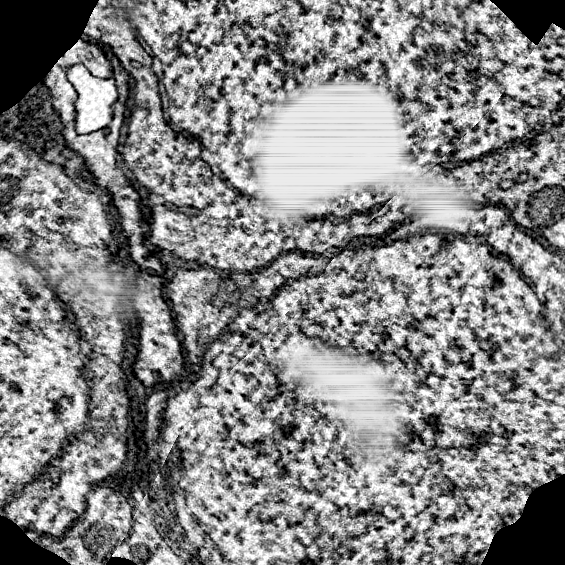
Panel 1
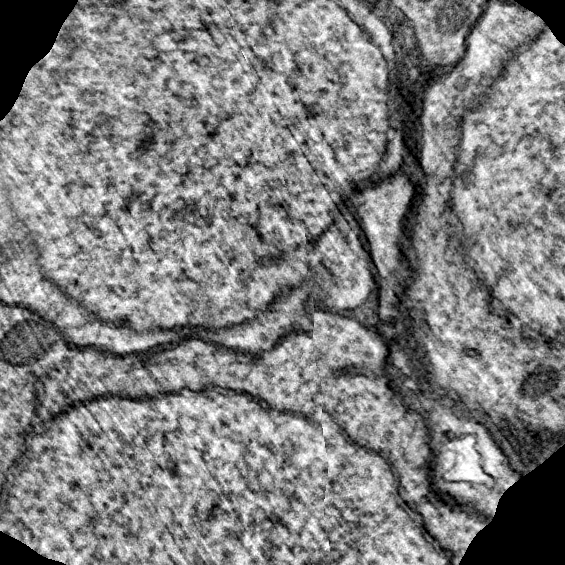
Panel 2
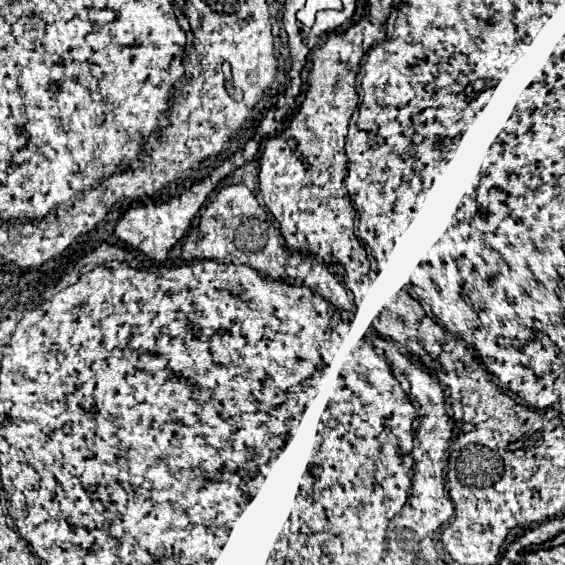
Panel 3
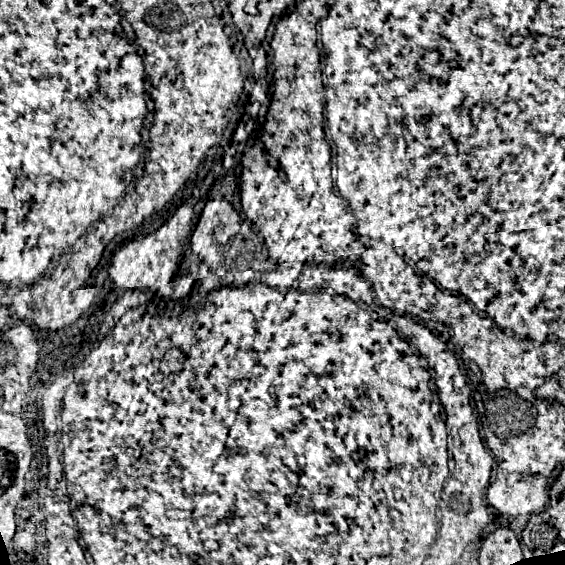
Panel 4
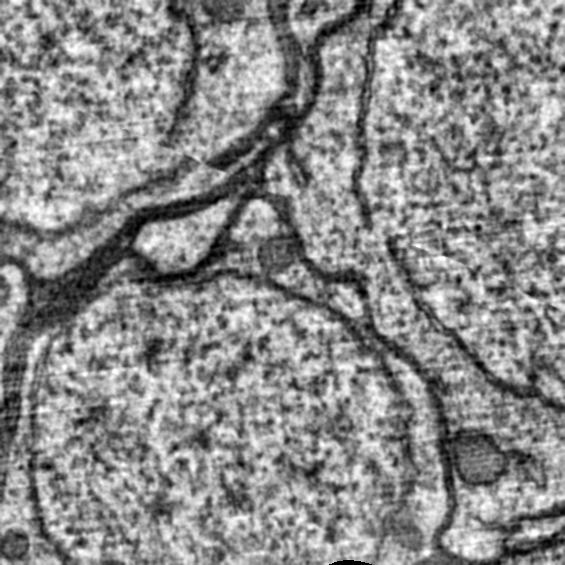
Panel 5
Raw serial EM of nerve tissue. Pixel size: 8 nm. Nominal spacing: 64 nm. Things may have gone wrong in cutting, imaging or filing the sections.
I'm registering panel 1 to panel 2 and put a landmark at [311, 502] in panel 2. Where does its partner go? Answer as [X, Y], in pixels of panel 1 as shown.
[243, 96]

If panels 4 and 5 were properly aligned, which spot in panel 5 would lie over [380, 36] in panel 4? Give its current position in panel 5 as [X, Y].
[430, 59]

